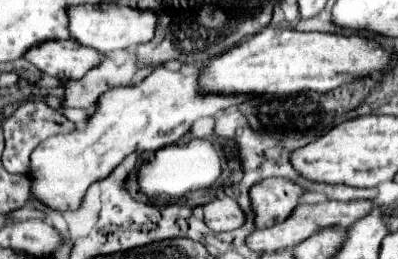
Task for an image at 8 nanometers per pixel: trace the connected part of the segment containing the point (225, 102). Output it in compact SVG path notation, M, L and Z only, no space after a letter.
M158 66L138 86L112 88L106 94L102 94L102 98L98 100L98 110L96 110L96 114L90 116L84 130L74 130L72 134L64 134L64 136L62 134L52 136L52 138L40 142L38 148L32 152L32 158L30 158L32 194L46 206L56 208L60 212L78 210L88 186L96 180L106 178L128 154L144 152L144 150L160 150L164 146L170 146L170 144L178 142L190 130L192 122L196 122L198 118L216 116L218 112L224 112L228 108L234 108L234 106L254 100L252 94L204 94L200 90L198 78L200 78L200 72L184 76L178 70L168 70L166 66Z

